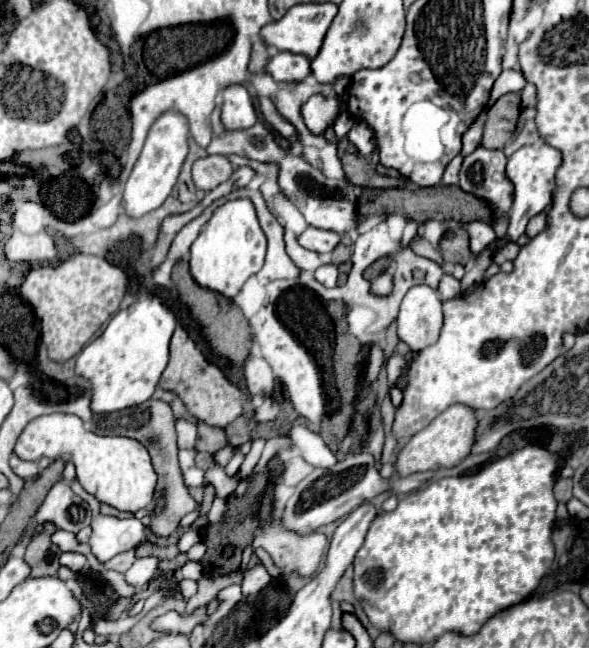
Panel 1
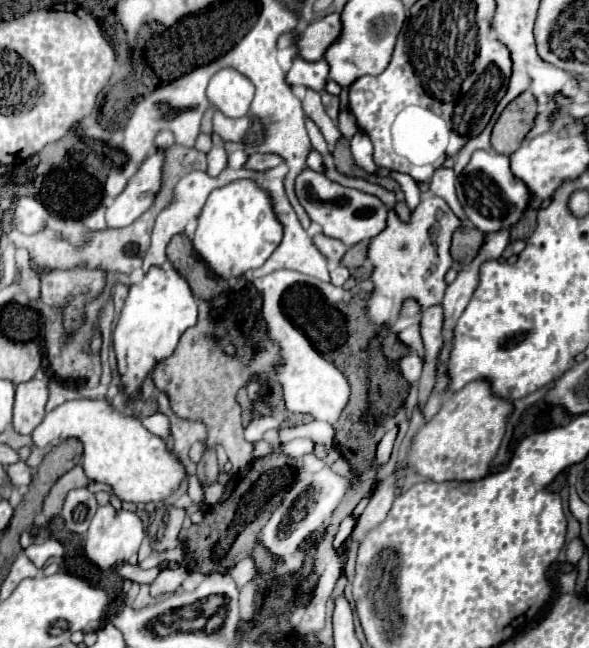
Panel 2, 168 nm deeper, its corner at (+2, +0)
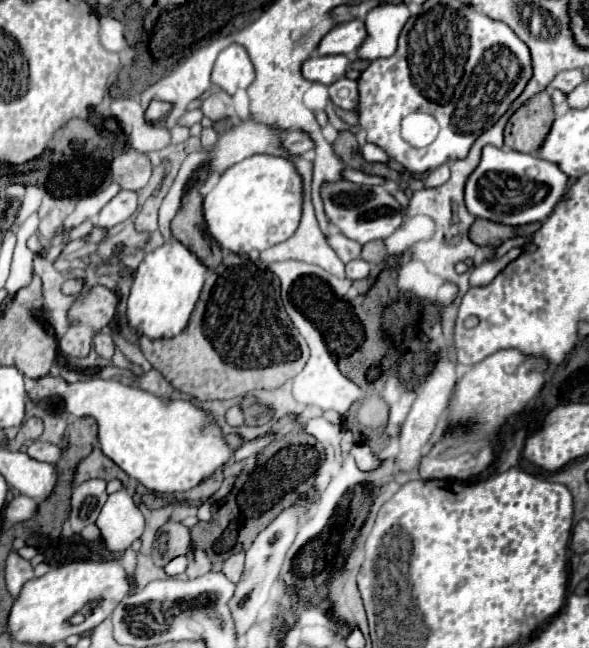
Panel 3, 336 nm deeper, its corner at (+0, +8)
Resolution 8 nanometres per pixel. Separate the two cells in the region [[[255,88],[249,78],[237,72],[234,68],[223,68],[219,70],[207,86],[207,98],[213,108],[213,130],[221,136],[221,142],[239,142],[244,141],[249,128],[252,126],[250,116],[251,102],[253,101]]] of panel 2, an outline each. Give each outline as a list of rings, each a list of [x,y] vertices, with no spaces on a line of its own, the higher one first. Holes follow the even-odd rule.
[[[223,68],[211,77],[206,95],[213,110],[237,119],[250,116],[254,93],[255,88],[249,78],[237,69]]]
[[[213,110],[213,130],[221,136],[221,142],[239,142],[244,141],[249,128],[252,126],[251,116],[243,116],[233,119],[225,117],[221,111]]]

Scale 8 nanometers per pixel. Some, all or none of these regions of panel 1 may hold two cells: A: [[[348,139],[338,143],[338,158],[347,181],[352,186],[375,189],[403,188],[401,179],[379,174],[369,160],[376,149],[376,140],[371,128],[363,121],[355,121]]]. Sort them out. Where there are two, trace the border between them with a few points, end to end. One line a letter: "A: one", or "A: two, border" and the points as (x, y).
A: two, border (348, 138), (356, 149), (368, 158)

